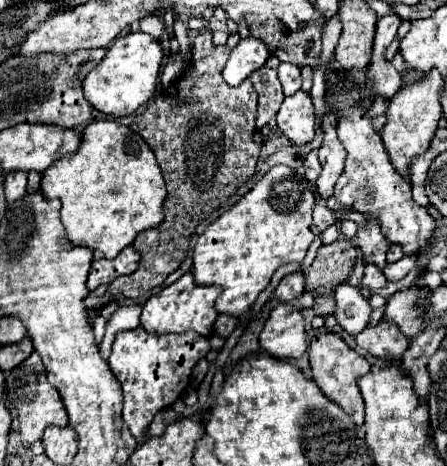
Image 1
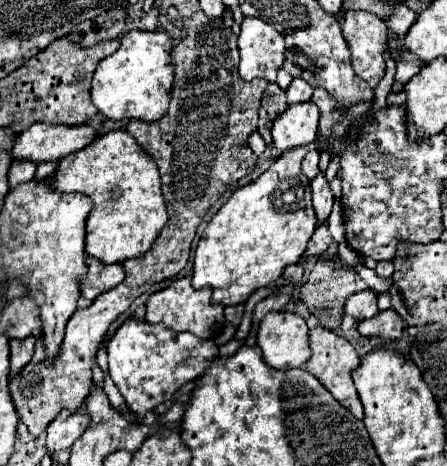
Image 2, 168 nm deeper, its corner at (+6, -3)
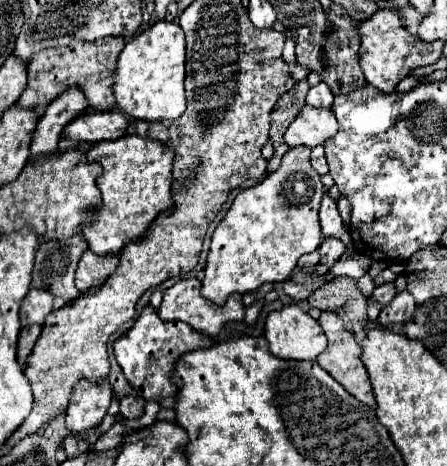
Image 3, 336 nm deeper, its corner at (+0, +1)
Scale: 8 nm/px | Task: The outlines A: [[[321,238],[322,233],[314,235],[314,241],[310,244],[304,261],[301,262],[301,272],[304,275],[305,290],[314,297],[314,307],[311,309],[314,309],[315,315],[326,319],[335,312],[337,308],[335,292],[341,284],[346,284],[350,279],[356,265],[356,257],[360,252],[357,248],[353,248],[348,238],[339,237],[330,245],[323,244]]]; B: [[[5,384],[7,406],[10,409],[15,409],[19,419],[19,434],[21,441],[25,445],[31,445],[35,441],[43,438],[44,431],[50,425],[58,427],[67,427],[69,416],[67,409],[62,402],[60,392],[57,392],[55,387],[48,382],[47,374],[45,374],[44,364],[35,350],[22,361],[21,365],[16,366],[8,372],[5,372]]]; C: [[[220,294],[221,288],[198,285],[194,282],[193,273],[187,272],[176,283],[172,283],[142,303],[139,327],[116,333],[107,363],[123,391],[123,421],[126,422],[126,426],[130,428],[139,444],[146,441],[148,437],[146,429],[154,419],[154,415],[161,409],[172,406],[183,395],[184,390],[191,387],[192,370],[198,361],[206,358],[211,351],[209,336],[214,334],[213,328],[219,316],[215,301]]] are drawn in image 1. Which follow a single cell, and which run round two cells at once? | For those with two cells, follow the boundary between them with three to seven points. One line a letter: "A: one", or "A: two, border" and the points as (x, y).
A: two, border (322, 243), (317, 249), (313, 261), (301, 271)
B: one
C: two, border (140, 324), (149, 332), (180, 333), (191, 330), (208, 338)

